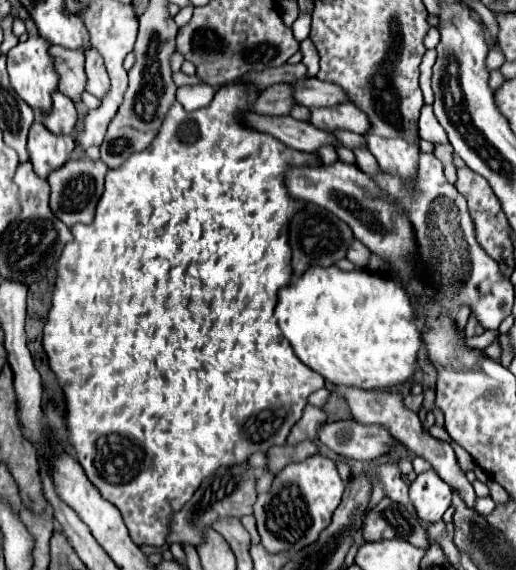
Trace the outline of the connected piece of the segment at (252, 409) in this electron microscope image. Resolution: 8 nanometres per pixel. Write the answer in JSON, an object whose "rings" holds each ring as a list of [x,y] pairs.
{"rings":[[[224,85],[216,91],[212,103],[208,107],[202,107],[202,109],[196,109],[196,111],[184,111],[184,107],[180,107],[178,103],[174,103],[166,117],[164,117],[164,125],[160,129],[160,133],[156,135],[156,139],[152,141],[152,145],[132,157],[128,157],[128,161],[118,167],[118,169],[110,169],[106,173],[106,187],[104,187],[104,193],[96,205],[96,215],[94,215],[94,221],[90,225],[74,225],[70,231],[74,235],[74,241],[70,241],[58,263],[56,263],[56,281],[54,281],[54,289],[52,289],[52,307],[48,311],[48,317],[46,317],[46,325],[44,325],[44,341],[42,341],[42,347],[48,355],[48,363],[50,363],[50,369],[54,371],[56,379],[58,379],[58,385],[64,393],[64,399],[66,399],[66,415],[64,415],[64,425],[66,425],[66,431],[68,431],[68,445],[74,447],[76,451],[76,459],[78,463],[82,465],[86,477],[90,479],[90,483],[100,491],[100,495],[110,501],[112,505],[116,505],[124,517],[124,523],[130,531],[130,537],[132,541],[138,541],[138,545],[154,545],[154,547],[162,547],[166,543],[166,537],[170,533],[170,521],[174,517],[174,513],[178,513],[186,501],[192,499],[192,495],[196,493],[196,489],[200,487],[200,483],[210,477],[218,467],[232,467],[232,465],[240,465],[240,463],[246,463],[246,459],[250,455],[254,455],[256,451],[268,451],[272,445],[284,445],[286,443],[286,437],[292,429],[292,425],[302,417],[302,409],[306,407],[306,399],[310,393],[318,391],[324,387],[324,377],[316,371],[312,371],[308,365],[304,365],[292,351],[290,343],[286,339],[280,337],[280,331],[278,331],[278,325],[276,325],[276,319],[274,319],[274,309],[277,302],[277,293],[280,287],[288,285],[288,281],[292,279],[292,267],[290,267],[290,249],[288,249],[288,239],[284,239],[284,231],[286,231],[286,225],[292,217],[292,213],[296,209],[302,209],[304,205],[300,205],[300,201],[292,201],[292,197],[288,197],[288,193],[284,193],[284,169],[288,169],[290,163],[294,165],[300,165],[300,161],[320,161],[316,153],[300,153],[296,149],[288,149],[284,143],[276,141],[274,137],[266,135],[266,133],[256,133],[252,129],[244,129],[244,125],[240,123],[240,113],[244,111],[250,111],[250,103],[256,99],[258,95],[258,89],[256,93],[244,93],[244,89],[240,89],[240,85]]]}

